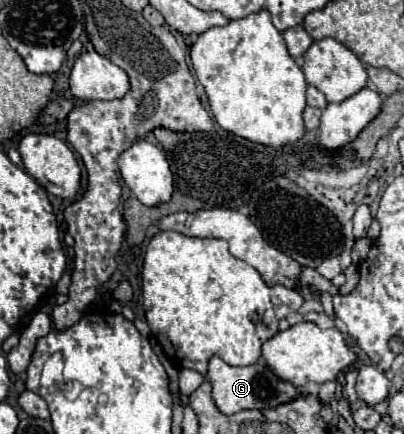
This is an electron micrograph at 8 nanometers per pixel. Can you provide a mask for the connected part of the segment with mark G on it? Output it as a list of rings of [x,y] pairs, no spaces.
[[[211,357],[205,377],[207,377],[207,381],[213,387],[213,401],[215,401],[217,409],[221,413],[225,413],[225,415],[233,415],[233,413],[239,413],[243,409],[275,407],[279,403],[287,403],[287,401],[299,397],[299,393],[301,393],[295,385],[275,377],[265,367],[263,361],[257,361],[257,363],[247,365],[247,367],[231,367],[221,357]]]

